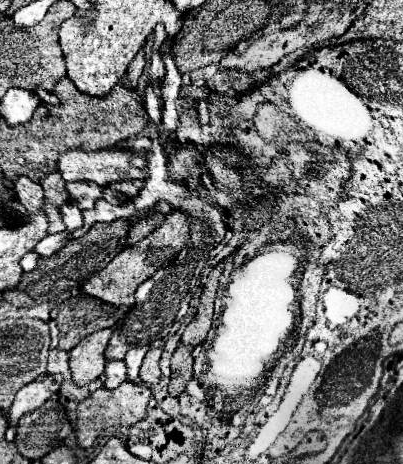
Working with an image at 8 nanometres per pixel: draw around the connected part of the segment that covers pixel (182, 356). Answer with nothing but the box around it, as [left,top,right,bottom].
[169,344,193,396]

